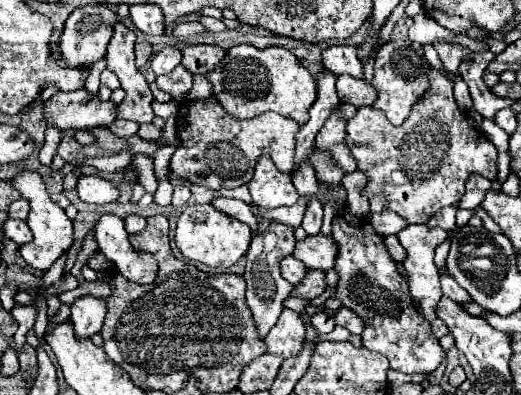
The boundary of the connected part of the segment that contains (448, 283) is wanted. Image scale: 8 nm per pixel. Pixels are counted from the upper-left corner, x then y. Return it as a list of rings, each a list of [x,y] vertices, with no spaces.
[[[445,270],[445,272],[439,272],[439,278],[441,278],[441,288],[443,288],[443,294],[451,300],[455,300],[457,304],[465,304],[469,302],[469,294],[459,288],[459,284],[453,280],[453,276]]]

